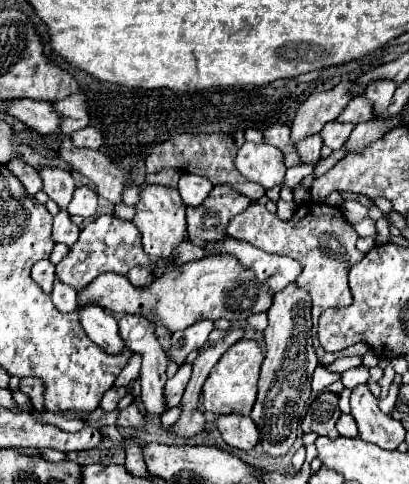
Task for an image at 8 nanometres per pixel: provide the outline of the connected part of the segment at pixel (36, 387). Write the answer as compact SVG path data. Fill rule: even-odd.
M21 379L21 387L19 387L23 393L27 393L33 401L33 407L37 411L43 411L43 381L41 379Z

